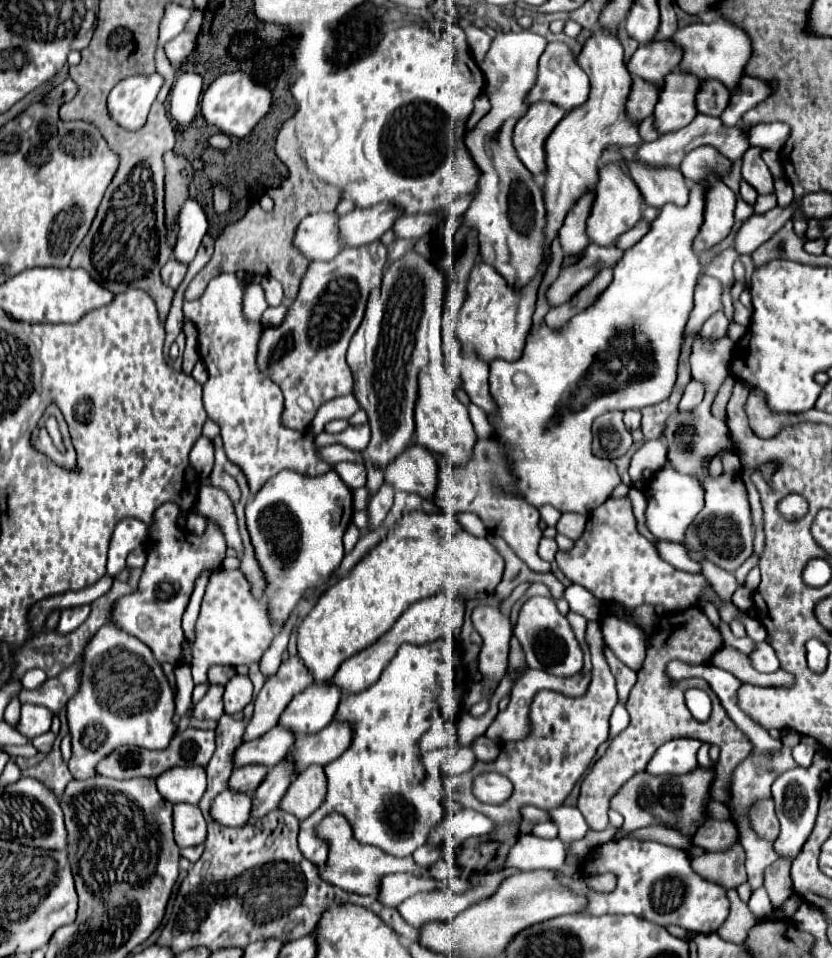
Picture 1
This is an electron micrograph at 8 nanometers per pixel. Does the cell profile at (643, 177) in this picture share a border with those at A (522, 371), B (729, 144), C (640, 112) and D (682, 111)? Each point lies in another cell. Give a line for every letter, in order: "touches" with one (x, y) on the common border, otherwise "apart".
A: touches (677, 204)
B: touches (654, 167)
C: apart
D: apart

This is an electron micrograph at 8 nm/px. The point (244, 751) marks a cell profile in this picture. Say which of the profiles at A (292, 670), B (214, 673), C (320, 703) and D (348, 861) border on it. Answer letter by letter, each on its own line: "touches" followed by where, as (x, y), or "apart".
A: touches (259, 736)
B: apart
C: touches (286, 729)
D: apart

